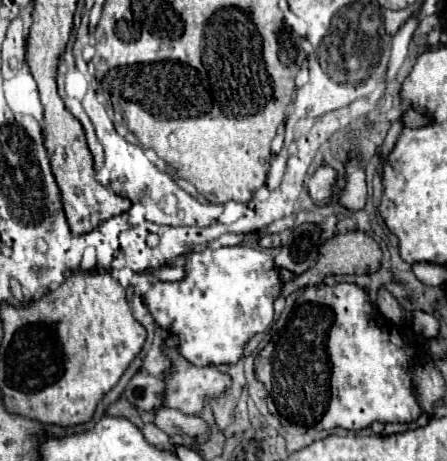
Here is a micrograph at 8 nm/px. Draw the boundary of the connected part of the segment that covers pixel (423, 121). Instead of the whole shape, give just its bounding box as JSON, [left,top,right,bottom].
[403,110,431,128]

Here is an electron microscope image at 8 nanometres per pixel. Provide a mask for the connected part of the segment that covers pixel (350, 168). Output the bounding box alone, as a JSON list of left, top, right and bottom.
[341,158,367,210]

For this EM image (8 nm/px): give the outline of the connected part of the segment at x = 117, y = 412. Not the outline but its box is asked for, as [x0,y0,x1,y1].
[109,400,143,430]

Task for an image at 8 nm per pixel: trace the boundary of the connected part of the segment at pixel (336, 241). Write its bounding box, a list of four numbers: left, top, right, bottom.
[283,230,381,296]

